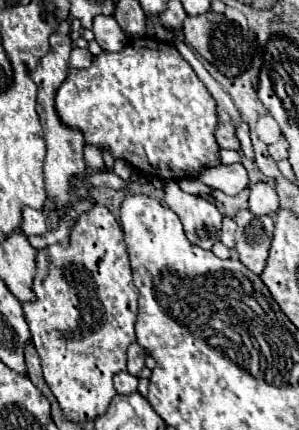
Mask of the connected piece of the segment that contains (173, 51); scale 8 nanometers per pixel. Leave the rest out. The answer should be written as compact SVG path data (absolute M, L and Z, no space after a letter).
M152 37L132 39L124 51L94 57L88 69L70 69L68 79L62 83L56 95L56 109L60 119L80 129L86 135L86 143L106 147L116 159L128 161L138 171L160 179L184 179L198 177L204 169L220 165L220 147L214 139L218 127L216 101L194 69L182 59L174 45Z

